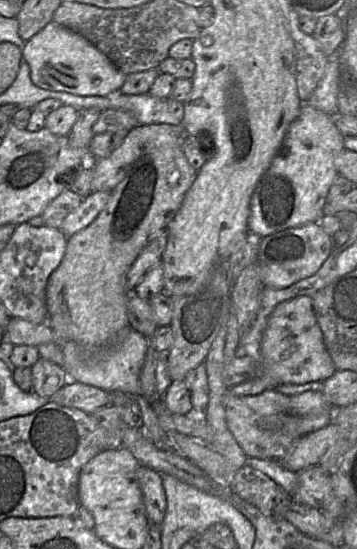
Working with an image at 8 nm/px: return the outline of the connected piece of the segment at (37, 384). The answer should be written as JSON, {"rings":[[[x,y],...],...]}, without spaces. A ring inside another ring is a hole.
{"rings":[[[42,358],[31,367],[31,370],[32,391],[48,399],[69,379],[63,367]]]}

